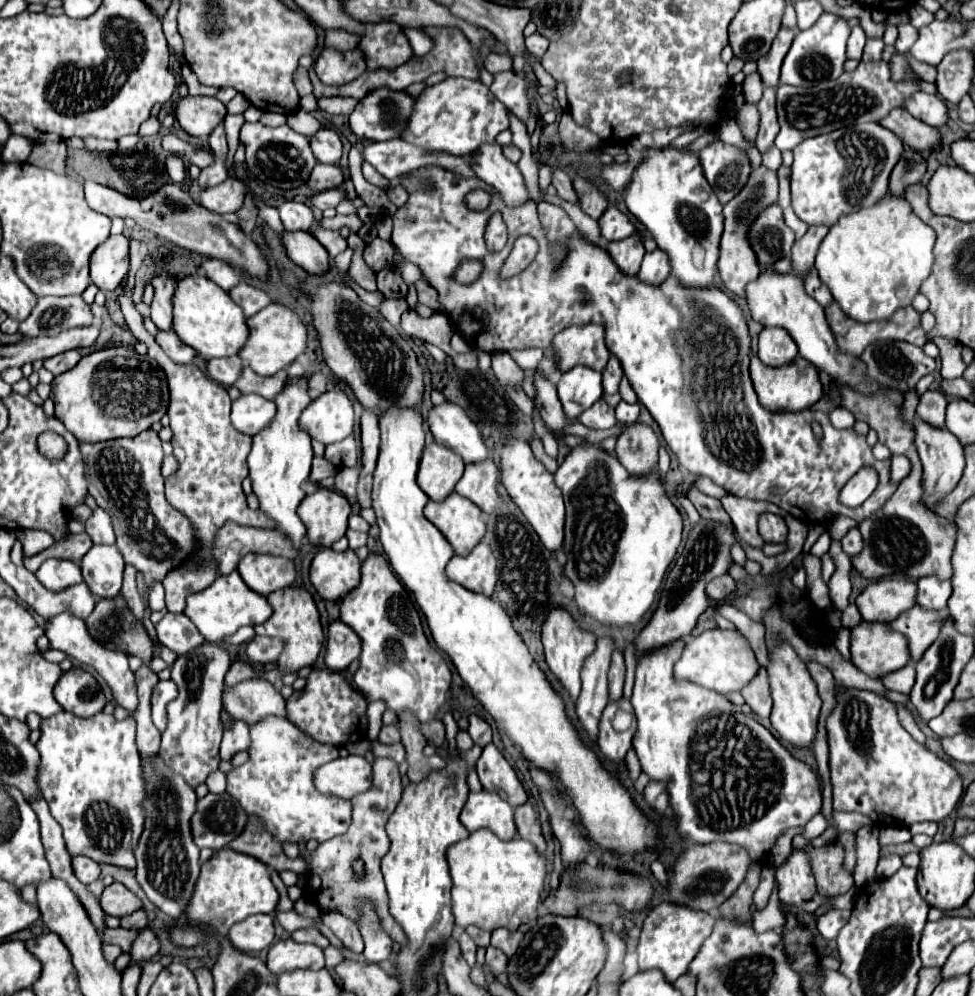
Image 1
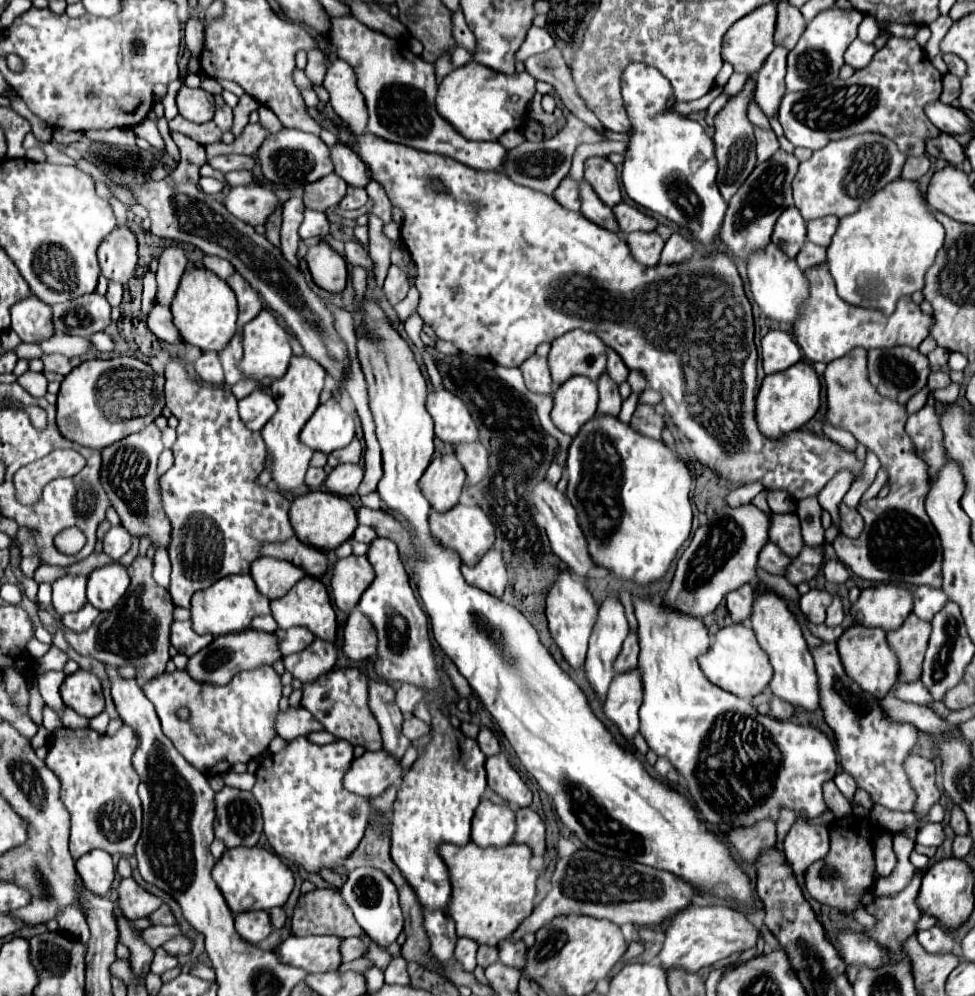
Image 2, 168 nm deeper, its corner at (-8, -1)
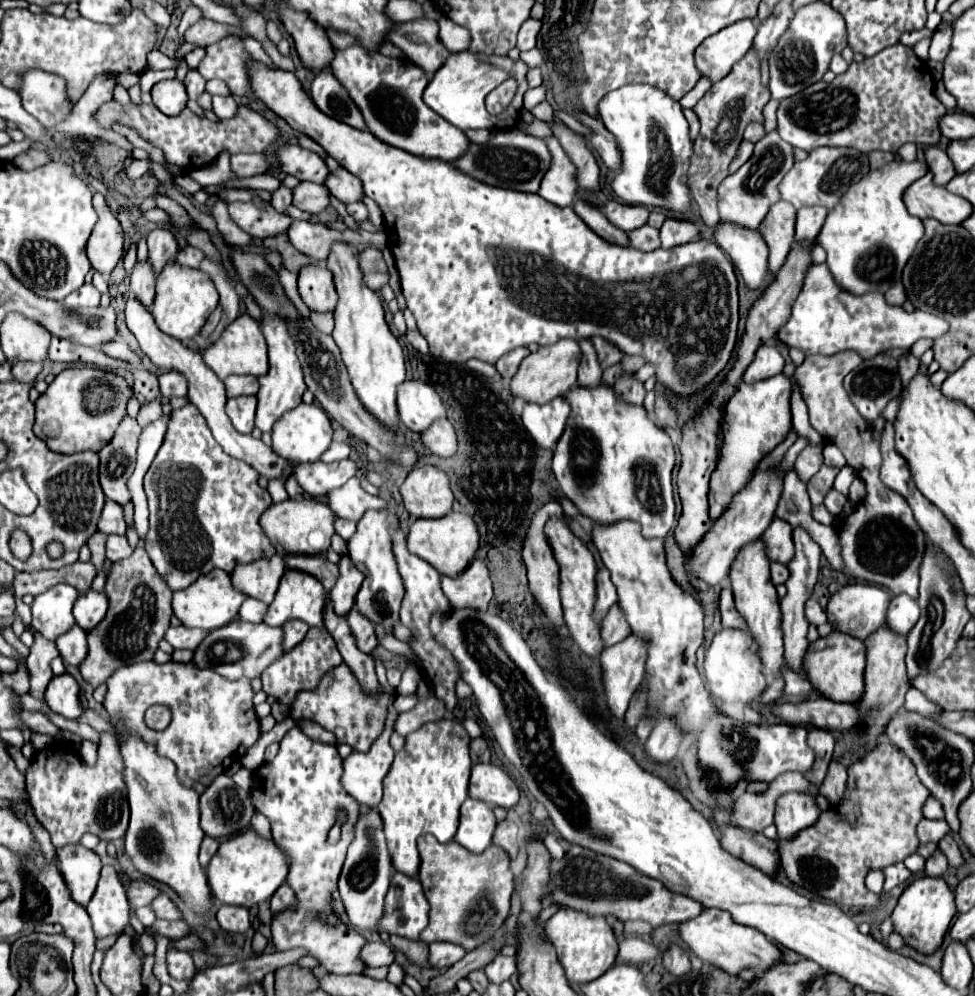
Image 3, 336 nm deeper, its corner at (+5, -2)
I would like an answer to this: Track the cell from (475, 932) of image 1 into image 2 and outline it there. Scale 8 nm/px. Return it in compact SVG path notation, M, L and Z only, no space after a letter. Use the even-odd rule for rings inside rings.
M479 946L479 952L477 952L477 964L481 966L481 968L487 968L487 966L491 966L493 962L497 962L497 956L499 952L497 952L497 948L493 948L493 946Z

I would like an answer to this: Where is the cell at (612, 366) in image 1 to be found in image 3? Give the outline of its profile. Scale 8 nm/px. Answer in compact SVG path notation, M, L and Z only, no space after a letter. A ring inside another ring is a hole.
M592 339L592 345L598 353L598 361L600 361L602 369L616 365L624 357L624 355L620 355L620 351L616 351L616 347L612 347L610 343L604 343L604 339Z

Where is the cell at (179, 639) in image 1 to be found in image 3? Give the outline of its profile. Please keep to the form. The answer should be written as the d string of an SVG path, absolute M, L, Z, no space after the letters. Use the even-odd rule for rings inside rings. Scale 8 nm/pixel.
M178 625L178 627L170 627L166 631L166 637L164 639L174 649L190 649L190 651L194 651L206 635L208 635L206 631L196 631L196 629L188 629L184 625Z

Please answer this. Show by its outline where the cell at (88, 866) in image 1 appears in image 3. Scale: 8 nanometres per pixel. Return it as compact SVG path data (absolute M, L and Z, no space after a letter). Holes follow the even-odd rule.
M72 845L58 849L58 865L72 891L72 899L86 907L100 879L100 857L82 845Z

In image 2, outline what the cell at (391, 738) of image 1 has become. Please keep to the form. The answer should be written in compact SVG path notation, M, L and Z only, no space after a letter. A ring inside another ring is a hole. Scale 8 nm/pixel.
M415 716L405 718L405 722L403 722L403 734L405 734L409 740L417 740L417 738L425 736L427 732L429 732L429 726L427 726L423 720L419 720L419 718L415 718Z

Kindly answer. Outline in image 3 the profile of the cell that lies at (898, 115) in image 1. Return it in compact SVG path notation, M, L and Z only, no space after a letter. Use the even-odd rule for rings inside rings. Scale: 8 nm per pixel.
M930 145L930 147L926 147L924 155L926 155L926 163L928 163L930 171L934 173L934 181L938 185L946 185L956 175L952 159L948 157L948 153L944 149Z

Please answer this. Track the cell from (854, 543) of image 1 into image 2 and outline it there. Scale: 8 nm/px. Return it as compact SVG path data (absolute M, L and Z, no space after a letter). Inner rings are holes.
M843 502L839 506L839 524L841 524L841 532L851 538L857 538L863 530L863 518L857 512L857 508L849 508Z

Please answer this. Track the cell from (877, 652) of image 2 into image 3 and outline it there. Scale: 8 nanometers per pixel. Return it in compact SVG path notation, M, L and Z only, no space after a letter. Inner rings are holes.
M832 631L830 635L816 639L812 643L812 647L808 647L808 673L812 675L812 683L816 683L816 687L820 687L820 691L824 691L824 697L828 697L832 701L854 703L854 701L862 699L862 695L864 695L864 667L866 667L864 641L850 637L842 631Z

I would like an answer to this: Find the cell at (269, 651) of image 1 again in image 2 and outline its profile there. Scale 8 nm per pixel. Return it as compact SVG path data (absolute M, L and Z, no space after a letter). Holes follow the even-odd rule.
M297 626L297 628L289 628L289 630L275 630L277 638L279 638L279 648L283 652L283 656L287 654L295 654L295 652L301 652L305 650L313 640L313 632L311 630L305 630L303 626Z

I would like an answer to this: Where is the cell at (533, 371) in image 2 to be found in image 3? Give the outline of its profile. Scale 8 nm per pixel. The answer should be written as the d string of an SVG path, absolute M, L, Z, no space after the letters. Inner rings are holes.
M518 347L516 351L510 351L508 355L504 355L504 357L496 363L496 369L498 369L498 373L504 377L504 381L510 381L510 379L516 375L522 359L524 359L528 353L530 353L530 351L528 351L526 347Z

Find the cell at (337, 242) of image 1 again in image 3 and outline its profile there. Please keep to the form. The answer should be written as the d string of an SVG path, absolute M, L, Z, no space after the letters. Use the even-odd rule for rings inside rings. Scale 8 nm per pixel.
M364 249L358 253L358 265L364 275L364 283L372 291L380 291L384 283L388 283L388 267L382 257L382 251L378 249Z

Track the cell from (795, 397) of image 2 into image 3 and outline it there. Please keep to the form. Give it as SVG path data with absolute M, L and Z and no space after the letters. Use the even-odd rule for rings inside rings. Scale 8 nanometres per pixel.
M776 375L766 381L752 385L740 383L738 391L726 403L724 415L724 447L720 449L720 461L710 479L710 519L718 519L732 501L734 493L744 489L750 481L758 461L766 457L776 445L780 445L792 429L790 415L790 397L792 397L792 379Z

